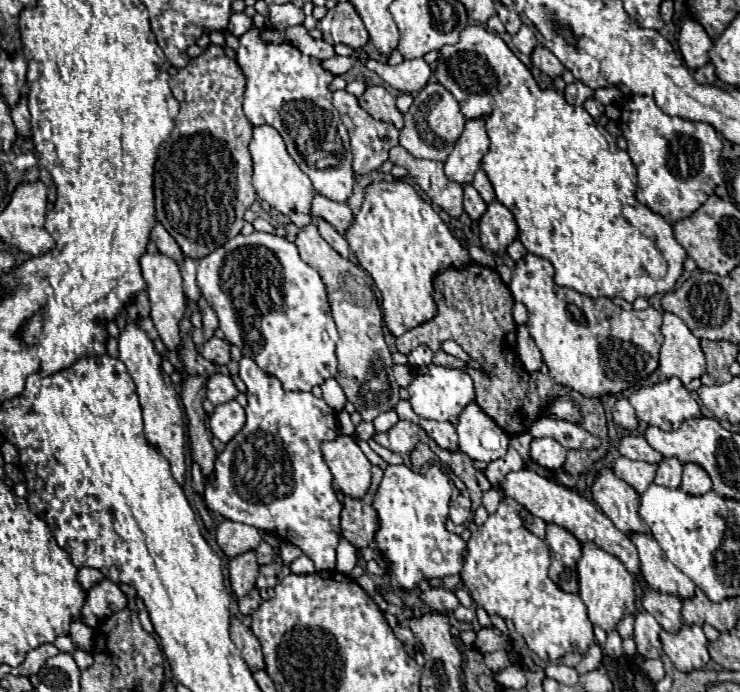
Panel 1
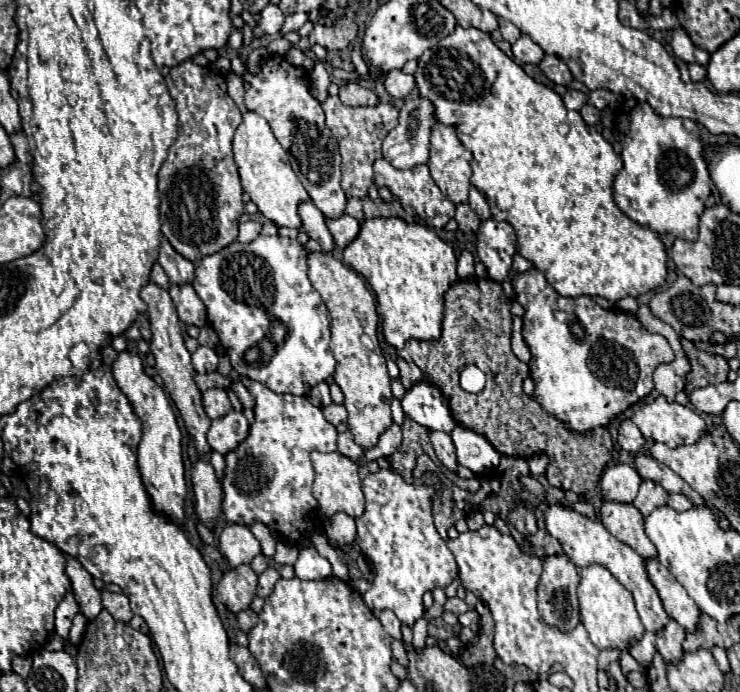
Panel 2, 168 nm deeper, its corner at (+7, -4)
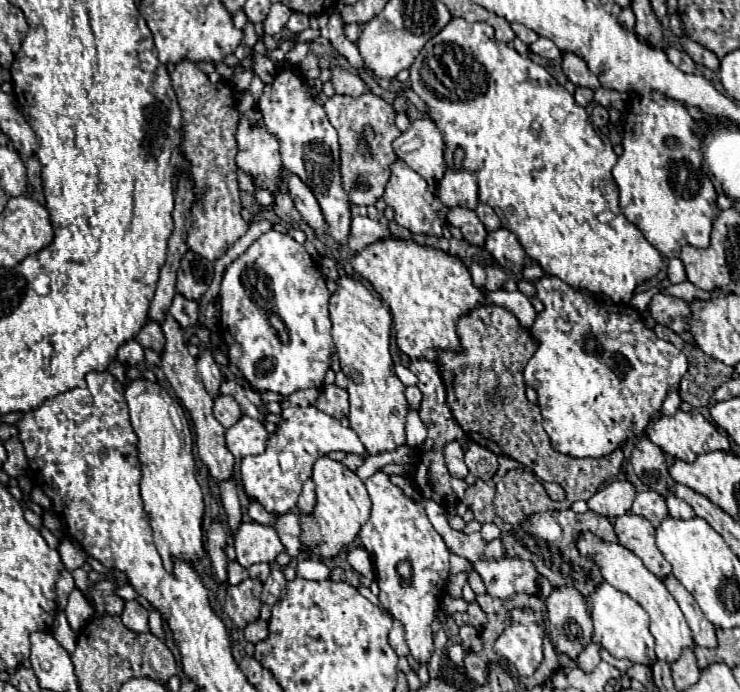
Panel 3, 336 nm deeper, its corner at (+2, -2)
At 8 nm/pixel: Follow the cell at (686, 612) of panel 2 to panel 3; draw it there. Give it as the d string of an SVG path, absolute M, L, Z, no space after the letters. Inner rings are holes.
M670 574L664 578L664 586L668 588L668 592L674 596L674 600L678 602L680 610L684 612L684 618L692 630L692 638L698 646L706 646L706 648L714 648L716 646L716 634L714 634L714 626L712 622L704 616L704 612L700 610L700 606L696 604L694 596Z

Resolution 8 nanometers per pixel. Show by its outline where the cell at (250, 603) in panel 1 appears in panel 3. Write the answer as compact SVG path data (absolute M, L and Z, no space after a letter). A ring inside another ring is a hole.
M254 620L254 622L250 622L250 624L244 628L244 636L246 636L246 640L252 642L252 644L260 642L262 638L266 638L266 634L268 634L268 626L266 626L264 620Z

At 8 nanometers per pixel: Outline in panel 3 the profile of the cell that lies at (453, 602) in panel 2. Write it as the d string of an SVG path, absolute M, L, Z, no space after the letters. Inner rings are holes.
M490 594L476 596L476 598L474 598L474 602L476 602L476 604L478 604L486 614L490 614L490 612L500 612L500 608L502 608L502 604L504 604L504 600L490 598Z

